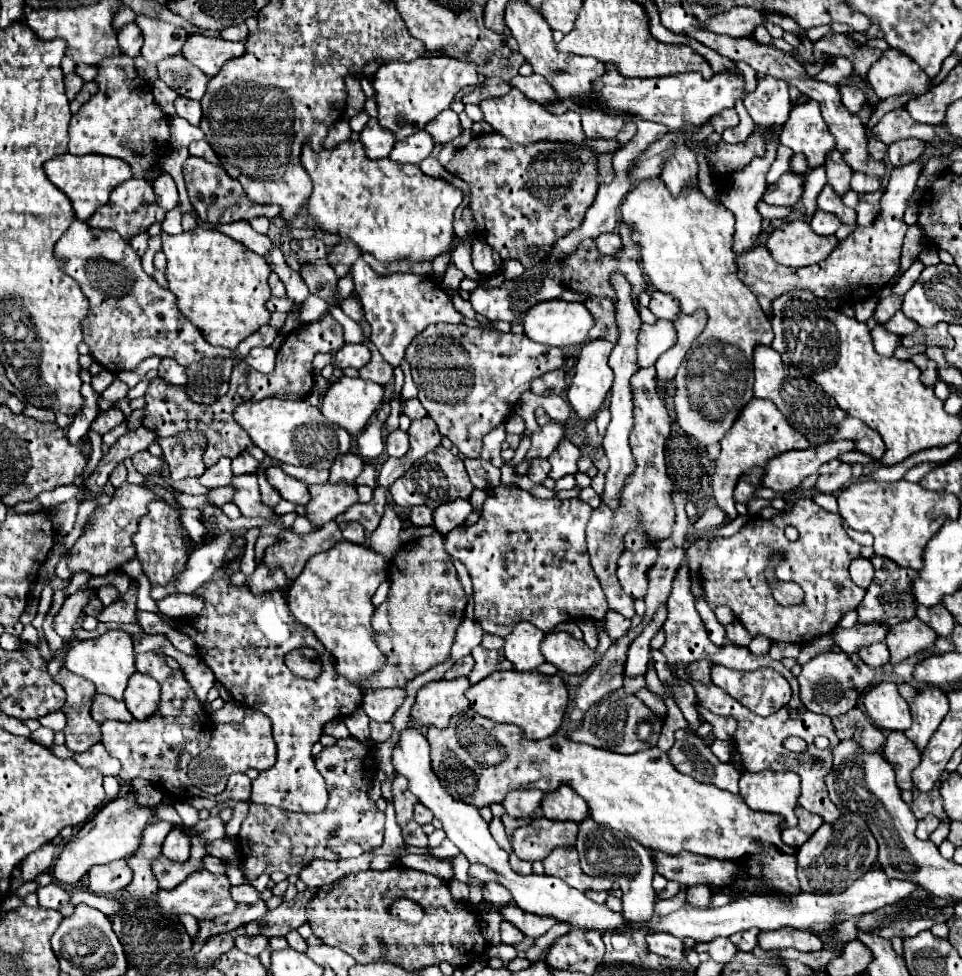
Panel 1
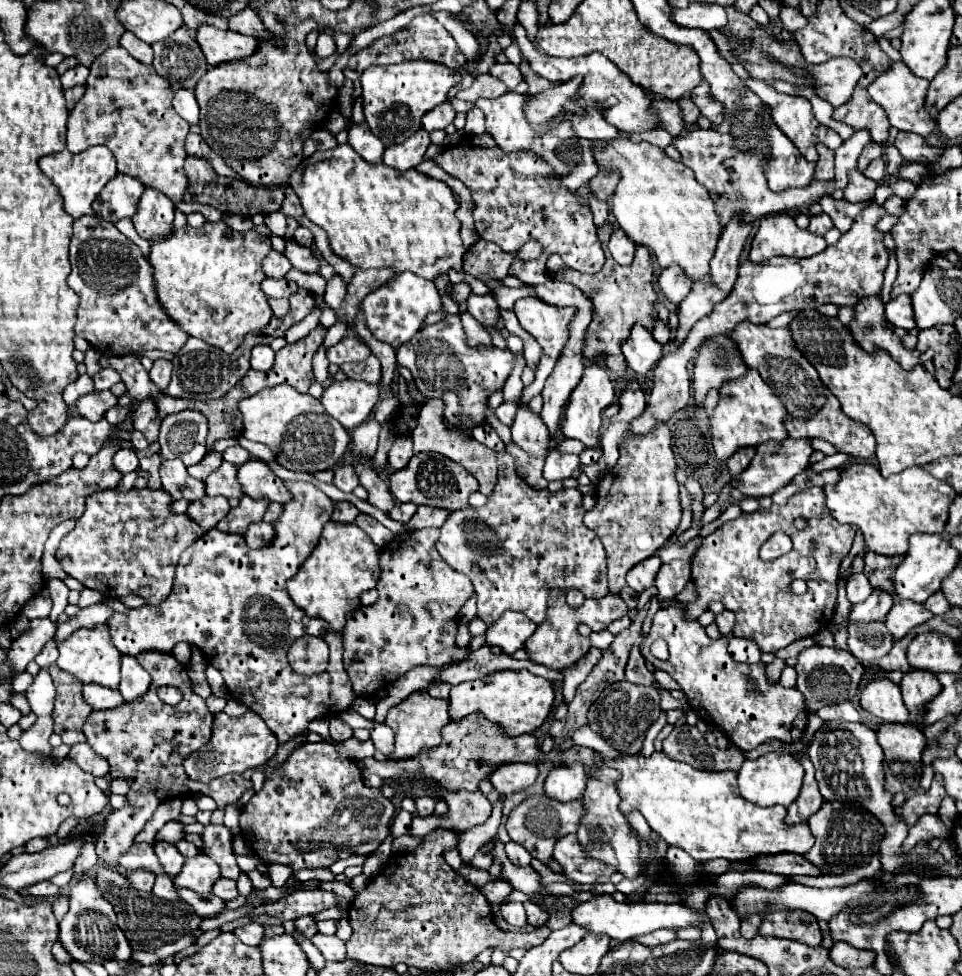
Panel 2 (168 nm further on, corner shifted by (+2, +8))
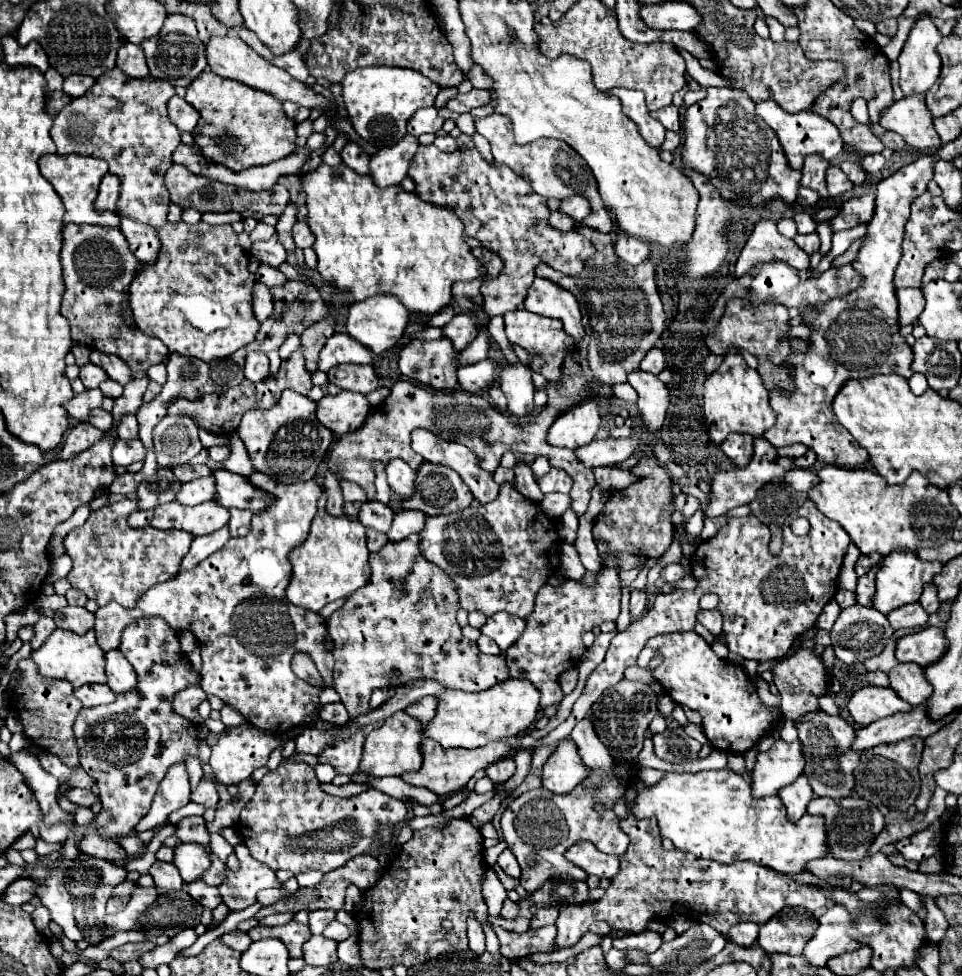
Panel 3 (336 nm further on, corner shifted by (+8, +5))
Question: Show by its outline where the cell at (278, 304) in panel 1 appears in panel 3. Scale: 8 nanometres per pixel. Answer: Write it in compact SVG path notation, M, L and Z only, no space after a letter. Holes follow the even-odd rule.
M260 265L260 267L258 267L256 279L258 279L260 283L264 283L268 289L282 287L282 285L284 285L284 281L286 281L286 277L284 277L284 275L282 275L278 269L268 267L268 265Z

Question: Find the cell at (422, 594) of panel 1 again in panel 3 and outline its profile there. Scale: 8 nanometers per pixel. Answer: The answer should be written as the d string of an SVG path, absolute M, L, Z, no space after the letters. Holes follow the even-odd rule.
M416 533L416 535L410 535L408 539L402 539L402 541L390 541L390 543L386 543L380 551L370 553L370 569L372 569L370 581L368 581L360 591L354 591L354 593L348 597L348 601L344 603L344 607L338 609L338 611L334 611L334 613L330 615L330 619L328 619L328 633L330 633L330 637L332 637L332 655L334 655L334 659L336 659L336 665L334 665L334 689L336 689L336 693L340 695L340 699L342 699L342 703L344 703L348 715L350 715L350 713L362 715L364 711L370 711L368 701L370 701L372 691L378 689L378 687L398 687L398 685L404 685L404 683L408 683L408 681L426 679L426 677L428 677L428 679L436 679L436 681L444 683L444 685L450 687L450 689L484 691L484 689L490 689L492 685L496 685L496 683L500 683L500 681L504 681L504 679L510 677L510 675L508 675L508 665L506 665L506 661L504 661L500 655L484 655L484 653L480 653L478 647L476 647L476 643L468 641L468 639L462 635L460 625L458 625L458 621L456 621L456 613L458 613L458 609L460 609L458 587L456 587L456 583L454 583L452 579L448 579L448 575L446 575L444 571L440 571L440 567L436 567L434 563L430 563L428 559L424 559L424 557L420 555L418 545L420 545L420 535Z

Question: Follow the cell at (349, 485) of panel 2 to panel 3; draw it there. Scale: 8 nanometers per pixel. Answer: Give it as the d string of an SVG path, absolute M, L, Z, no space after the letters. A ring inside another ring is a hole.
M342 481L340 487L342 487L342 495L346 501L366 501L366 495L360 485L356 485L352 481Z

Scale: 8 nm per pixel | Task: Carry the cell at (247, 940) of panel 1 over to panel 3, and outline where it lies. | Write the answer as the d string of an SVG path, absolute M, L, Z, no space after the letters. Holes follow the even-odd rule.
M230 931L230 933L224 933L222 937L220 937L226 945L230 945L232 949L236 949L236 951L246 951L248 949L248 945L252 943L252 939L248 937L248 933L244 933L244 931Z

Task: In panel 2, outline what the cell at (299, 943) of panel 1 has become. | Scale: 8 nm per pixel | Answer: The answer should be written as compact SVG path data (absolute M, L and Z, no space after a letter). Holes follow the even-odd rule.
M302 916L296 920L296 930L300 930L304 936L314 936L318 932L318 926L316 926L316 920L314 916Z

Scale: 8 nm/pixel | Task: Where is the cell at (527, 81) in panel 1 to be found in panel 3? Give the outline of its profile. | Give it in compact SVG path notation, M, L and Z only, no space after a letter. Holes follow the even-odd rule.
M474 65L474 69L470 69L468 79L472 81L472 85L474 85L474 87L482 87L482 89L488 89L488 85L490 85L490 87L494 85L492 77L488 77L488 75L486 75L486 71L484 71L482 67L478 67L478 65Z

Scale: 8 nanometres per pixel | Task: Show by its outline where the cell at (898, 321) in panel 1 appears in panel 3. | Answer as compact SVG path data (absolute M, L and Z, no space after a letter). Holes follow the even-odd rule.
M896 289L898 297L898 325L914 325L920 311L924 309L924 297L920 295L920 289Z

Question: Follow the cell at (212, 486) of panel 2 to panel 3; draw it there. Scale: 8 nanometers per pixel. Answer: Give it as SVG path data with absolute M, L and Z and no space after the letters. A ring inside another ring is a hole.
M208 475L208 477L194 479L190 483L184 483L180 493L176 495L176 501L184 505L198 505L198 503L212 501L214 497L216 497L216 479Z

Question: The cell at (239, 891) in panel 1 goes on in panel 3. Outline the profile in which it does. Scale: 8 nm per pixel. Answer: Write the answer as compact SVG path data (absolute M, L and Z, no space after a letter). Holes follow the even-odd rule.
M202 881L188 883L188 885L186 885L186 891L188 891L202 907L214 909L218 903L222 903L222 897L220 897L220 893L218 893L218 887L204 885Z

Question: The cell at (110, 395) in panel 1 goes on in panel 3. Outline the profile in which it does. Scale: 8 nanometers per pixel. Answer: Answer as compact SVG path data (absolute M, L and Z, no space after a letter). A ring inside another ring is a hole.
M88 363L88 367L82 367L82 369L80 369L80 379L82 379L82 383L84 383L86 389L94 389L94 387L98 387L102 381L106 381L108 375L106 375L104 369Z

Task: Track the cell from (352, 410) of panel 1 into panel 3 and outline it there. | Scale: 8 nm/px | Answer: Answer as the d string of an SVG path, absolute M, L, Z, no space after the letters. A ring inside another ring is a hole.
M340 391L338 395L326 395L318 401L316 417L334 435L356 431L366 421L370 403L366 395L354 391Z

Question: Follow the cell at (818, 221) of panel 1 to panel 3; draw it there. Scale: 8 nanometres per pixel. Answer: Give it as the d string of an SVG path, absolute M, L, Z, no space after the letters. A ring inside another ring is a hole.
M808 233L808 235L796 235L796 239L794 239L796 243L798 243L798 247L802 247L806 253L814 253L814 251L818 251L820 249L820 237L818 237L818 233Z

